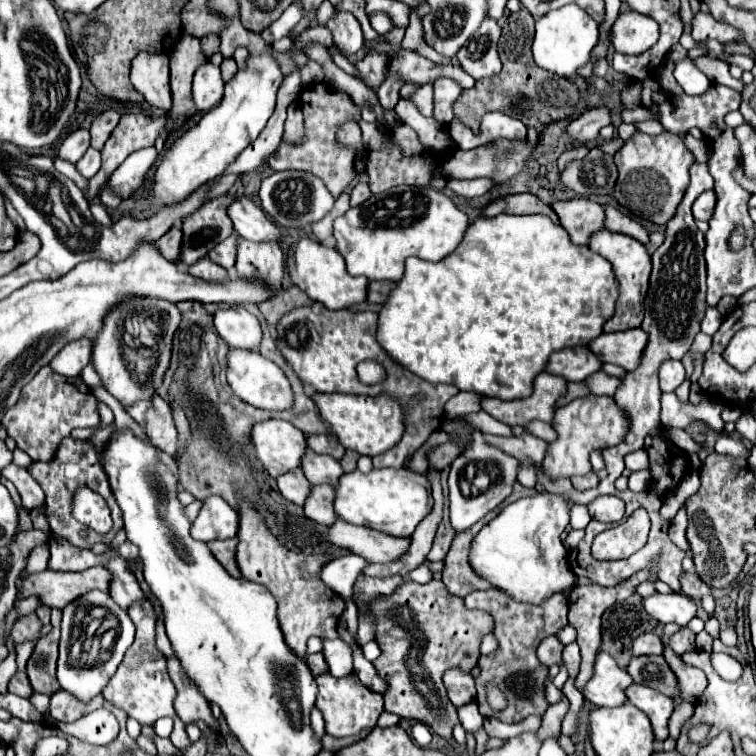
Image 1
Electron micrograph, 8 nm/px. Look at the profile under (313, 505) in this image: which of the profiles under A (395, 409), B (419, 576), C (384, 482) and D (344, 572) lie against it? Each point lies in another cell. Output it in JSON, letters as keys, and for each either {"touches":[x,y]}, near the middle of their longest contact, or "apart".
{"A":"apart","B":"apart","C":{"touches":[333,503]},"D":"apart"}

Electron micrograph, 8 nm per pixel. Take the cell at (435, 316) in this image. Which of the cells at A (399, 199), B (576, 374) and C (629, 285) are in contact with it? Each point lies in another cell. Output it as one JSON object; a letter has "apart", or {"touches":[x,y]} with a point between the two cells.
{"A":{"touches":[432,260]},"B":{"touches":[560,350]},"C":{"touches":[615,278]}}

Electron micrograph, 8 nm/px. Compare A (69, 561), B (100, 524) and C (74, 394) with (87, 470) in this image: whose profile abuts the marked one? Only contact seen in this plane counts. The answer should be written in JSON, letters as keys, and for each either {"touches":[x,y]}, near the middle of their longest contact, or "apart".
{"A":{"touches":[69,541]},"B":{"touches":[83,523]},"C":{"touches":[55,453]}}

